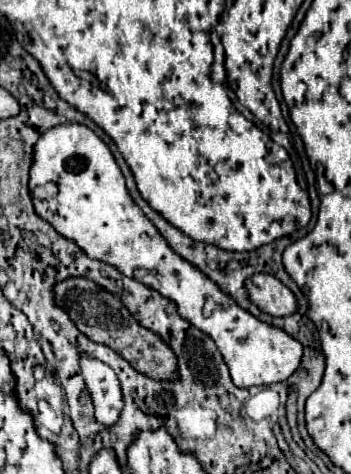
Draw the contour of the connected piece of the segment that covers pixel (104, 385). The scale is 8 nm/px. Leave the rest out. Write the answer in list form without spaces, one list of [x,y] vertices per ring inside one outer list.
[[[88,354],[80,356],[82,376],[92,394],[92,402],[96,408],[96,420],[100,420],[100,424],[110,428],[120,418],[124,407],[121,386],[112,368],[104,366],[94,372],[94,362],[98,362],[98,360],[90,358]]]

